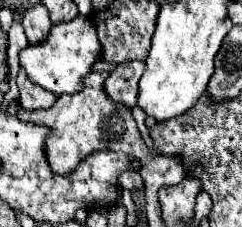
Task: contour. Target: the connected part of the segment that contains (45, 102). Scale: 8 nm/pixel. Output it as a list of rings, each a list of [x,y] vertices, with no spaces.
[[[20,69],[18,75],[16,75],[16,85],[18,85],[18,89],[20,89],[18,101],[20,101],[20,105],[22,105],[24,109],[28,109],[28,111],[48,109],[48,107],[56,101],[56,95],[54,95],[54,93],[42,89],[40,85],[34,85],[34,83],[26,77],[26,73],[22,73],[22,69]]]

